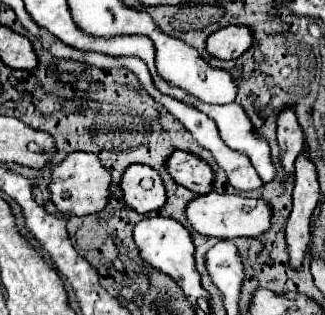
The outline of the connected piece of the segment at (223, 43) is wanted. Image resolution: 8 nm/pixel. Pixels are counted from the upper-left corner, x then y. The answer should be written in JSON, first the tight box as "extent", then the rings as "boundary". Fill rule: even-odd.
{"extent":[207,24,253,60],"boundary":[[[237,24],[237,26],[227,26],[211,34],[207,40],[207,50],[215,58],[221,60],[233,60],[245,54],[253,46],[253,32],[249,26]]]}

